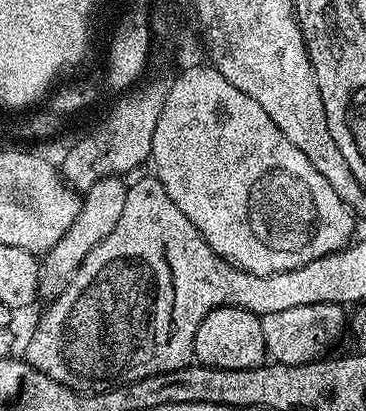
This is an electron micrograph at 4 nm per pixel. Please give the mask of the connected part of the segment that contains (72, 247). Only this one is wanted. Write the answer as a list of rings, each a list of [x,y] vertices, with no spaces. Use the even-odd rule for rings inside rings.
[[[105,176],[100,178],[91,188],[85,189],[81,197],[82,209],[76,218],[76,222],[66,231],[64,238],[56,242],[40,260],[40,275],[38,277],[38,287],[41,295],[46,298],[53,298],[66,287],[66,284],[74,276],[79,266],[88,258],[90,251],[112,230],[116,230],[116,222],[120,222],[120,214],[124,214],[124,198],[128,187],[127,181],[122,176]]]

